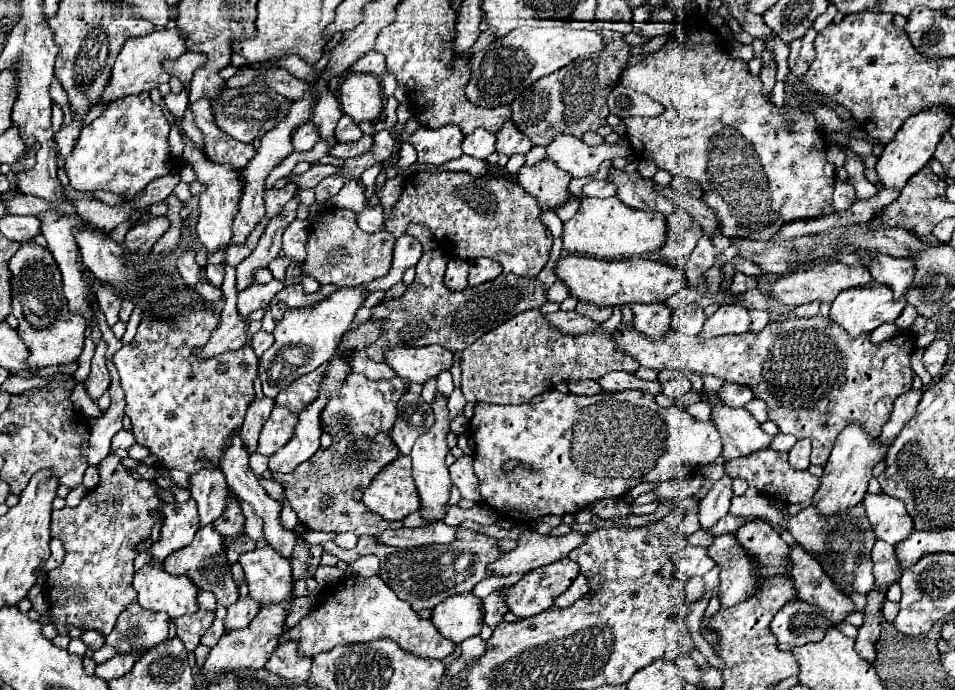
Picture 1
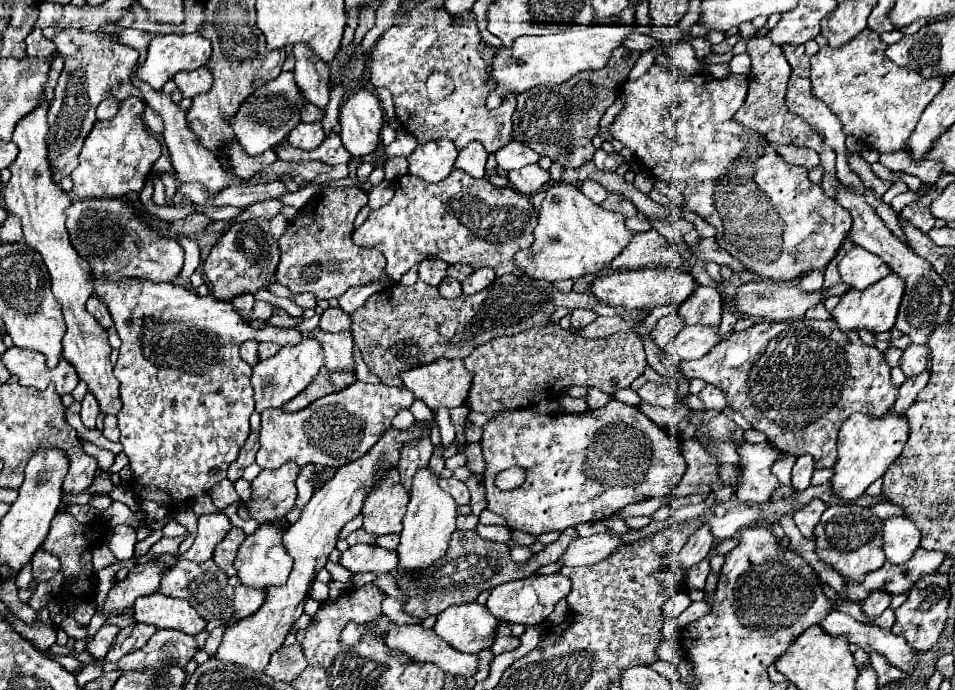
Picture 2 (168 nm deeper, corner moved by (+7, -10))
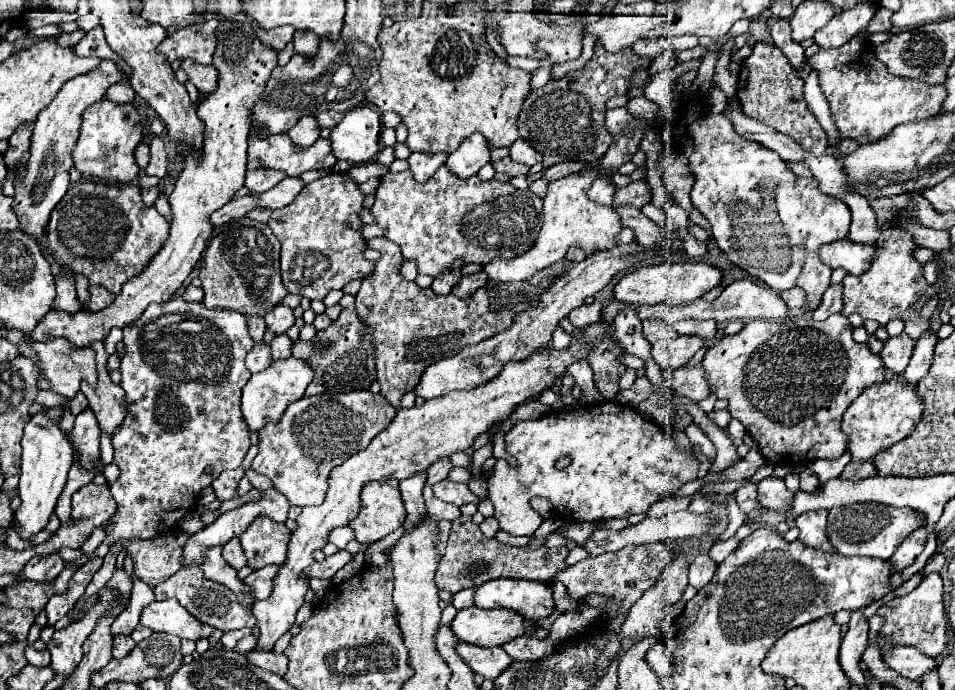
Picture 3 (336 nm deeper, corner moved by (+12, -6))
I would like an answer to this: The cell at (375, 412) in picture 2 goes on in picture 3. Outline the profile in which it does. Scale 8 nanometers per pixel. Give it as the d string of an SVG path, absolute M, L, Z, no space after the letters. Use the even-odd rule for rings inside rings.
M368 389L302 397L286 407L280 421L266 421L258 431L260 451L252 461L252 469L266 475L292 505L322 503L330 471L342 465L354 451L362 451L394 415L396 409L384 395L374 395Z

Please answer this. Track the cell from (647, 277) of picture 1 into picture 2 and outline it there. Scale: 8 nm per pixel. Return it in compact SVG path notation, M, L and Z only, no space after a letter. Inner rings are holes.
M657 267L657 269L635 269L635 271L615 271L611 275L605 275L601 279L595 279L591 293L609 305L619 305L623 309L653 309L661 305L681 305L685 299L689 299L691 291L695 291L697 281L681 271L671 267Z

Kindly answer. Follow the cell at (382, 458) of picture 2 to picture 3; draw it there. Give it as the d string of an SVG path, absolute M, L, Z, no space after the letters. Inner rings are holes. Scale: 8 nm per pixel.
M574 339L570 349L552 351L552 353L534 353L524 361L510 361L502 369L502 373L476 389L470 391L452 391L434 399L424 401L422 405L414 405L412 409L400 409L392 423L372 439L372 443L354 453L340 467L334 467L328 477L328 491L322 505L306 505L302 513L296 517L298 529L292 531L288 543L288 555L278 575L274 577L272 595L264 601L254 603L254 617L258 619L260 637L254 651L272 651L278 637L282 637L292 625L296 611L304 603L304 595L310 589L310 579L302 577L304 569L314 563L314 551L324 549L330 537L330 531L342 527L358 515L360 509L360 491L370 481L386 481L386 479L406 479L414 475L414 471L428 469L436 459L448 457L456 451L466 451L474 437L488 431L494 423L504 421L518 403L526 401L530 395L544 391L552 385L556 377L560 377L566 367L578 359L586 357L590 345Z

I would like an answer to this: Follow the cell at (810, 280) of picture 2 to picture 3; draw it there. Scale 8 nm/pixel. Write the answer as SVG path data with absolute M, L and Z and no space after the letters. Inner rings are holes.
M792 287L780 293L780 297L786 301L788 307L802 307L806 303L806 291L802 287Z

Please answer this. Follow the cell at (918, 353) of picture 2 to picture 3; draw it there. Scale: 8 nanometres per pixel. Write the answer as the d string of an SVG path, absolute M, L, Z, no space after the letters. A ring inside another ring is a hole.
M902 333L898 337L890 337L884 343L880 357L888 369L902 375L902 371L906 369L910 357L912 357L912 351L914 351L914 341L906 333Z

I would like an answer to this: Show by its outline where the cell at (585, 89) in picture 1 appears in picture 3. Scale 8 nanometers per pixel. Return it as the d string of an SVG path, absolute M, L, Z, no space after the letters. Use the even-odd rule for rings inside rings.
M630 47L618 51L616 55L600 51L594 53L582 69L568 71L562 79L548 81L540 89L532 89L518 115L518 133L526 143L544 155L544 169L570 159L584 163L598 161L612 143L612 135L604 127L606 101L616 95L626 95L632 71L648 65L650 59L636 55Z

